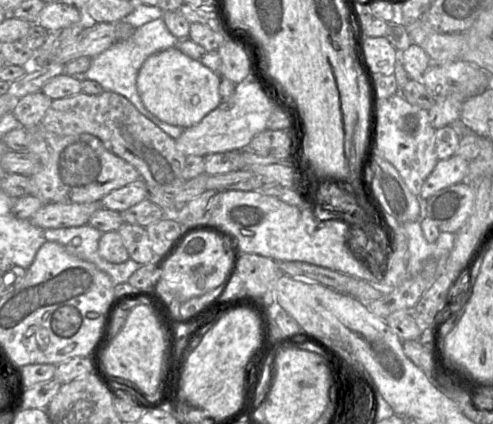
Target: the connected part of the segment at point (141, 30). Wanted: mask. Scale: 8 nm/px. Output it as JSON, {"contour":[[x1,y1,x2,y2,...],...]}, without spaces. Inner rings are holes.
{"contour":[[141,2,135,3,134,10,121,20,123,24,135,28,132,35,128,39,118,41,112,47,94,57,88,71,72,76,80,82,84,80,96,81,104,88,104,91,110,91,124,96,142,115,152,121,170,137,177,139,186,128,170,125,159,120,146,109,137,90,138,73,147,58,169,48,177,47,177,44,180,42,180,40,168,30,162,18,164,13,165,12,158,6,149,6]]}

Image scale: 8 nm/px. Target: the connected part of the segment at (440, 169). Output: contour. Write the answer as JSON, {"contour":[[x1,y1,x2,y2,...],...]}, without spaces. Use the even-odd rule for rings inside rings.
{"contour":[[457,155,439,160,431,174,424,181,419,198,427,200,439,190,463,182,468,174,469,162]]}

